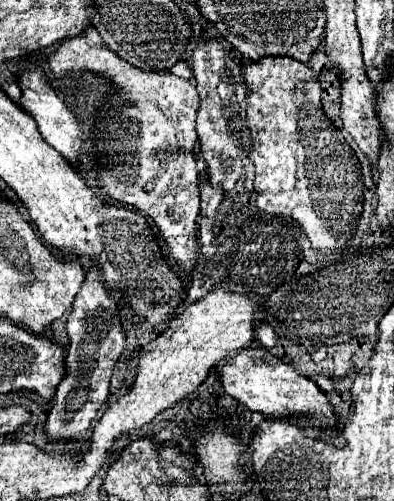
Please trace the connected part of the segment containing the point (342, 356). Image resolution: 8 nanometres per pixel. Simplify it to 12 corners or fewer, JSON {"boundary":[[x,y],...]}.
{"boundary":[[342,345],[344,351],[334,355],[334,379],[344,379],[350,369],[352,345]]}

